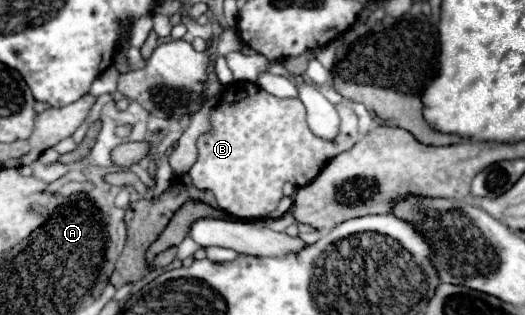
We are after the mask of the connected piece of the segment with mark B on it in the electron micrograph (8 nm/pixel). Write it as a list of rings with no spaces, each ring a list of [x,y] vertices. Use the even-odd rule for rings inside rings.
[[[232,84],[212,112],[212,130],[198,138],[198,160],[188,172],[192,184],[212,190],[218,206],[236,218],[266,218],[278,208],[286,182],[298,188],[310,184],[336,154],[350,150],[358,140],[356,114],[344,104],[336,110],[342,120],[340,134],[328,142],[310,132],[306,108],[298,98],[280,100],[256,84],[236,84],[236,88]]]

